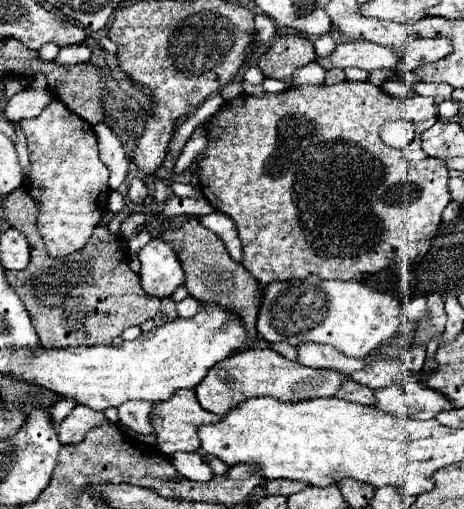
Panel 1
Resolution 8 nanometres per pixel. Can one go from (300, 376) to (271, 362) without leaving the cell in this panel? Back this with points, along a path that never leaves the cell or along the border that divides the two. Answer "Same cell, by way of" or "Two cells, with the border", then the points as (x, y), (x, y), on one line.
Same cell, by way of (287, 365)

